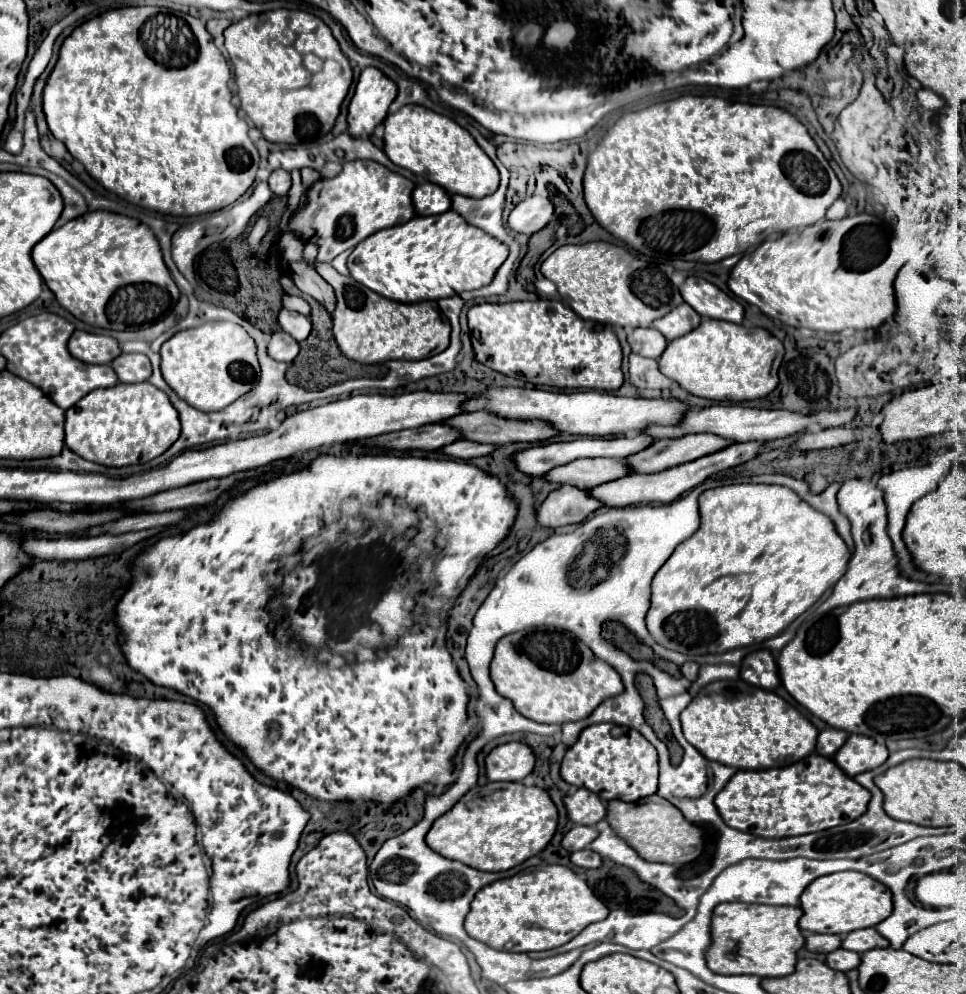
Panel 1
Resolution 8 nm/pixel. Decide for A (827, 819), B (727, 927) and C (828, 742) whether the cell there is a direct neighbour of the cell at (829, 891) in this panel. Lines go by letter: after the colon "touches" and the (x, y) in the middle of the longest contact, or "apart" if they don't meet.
A: apart
B: touches (800, 918)
C: apart

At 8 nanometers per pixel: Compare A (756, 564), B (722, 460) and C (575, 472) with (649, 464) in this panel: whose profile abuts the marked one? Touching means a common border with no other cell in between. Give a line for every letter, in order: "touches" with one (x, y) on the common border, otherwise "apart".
A: apart
B: touches (682, 463)
C: touches (629, 465)

